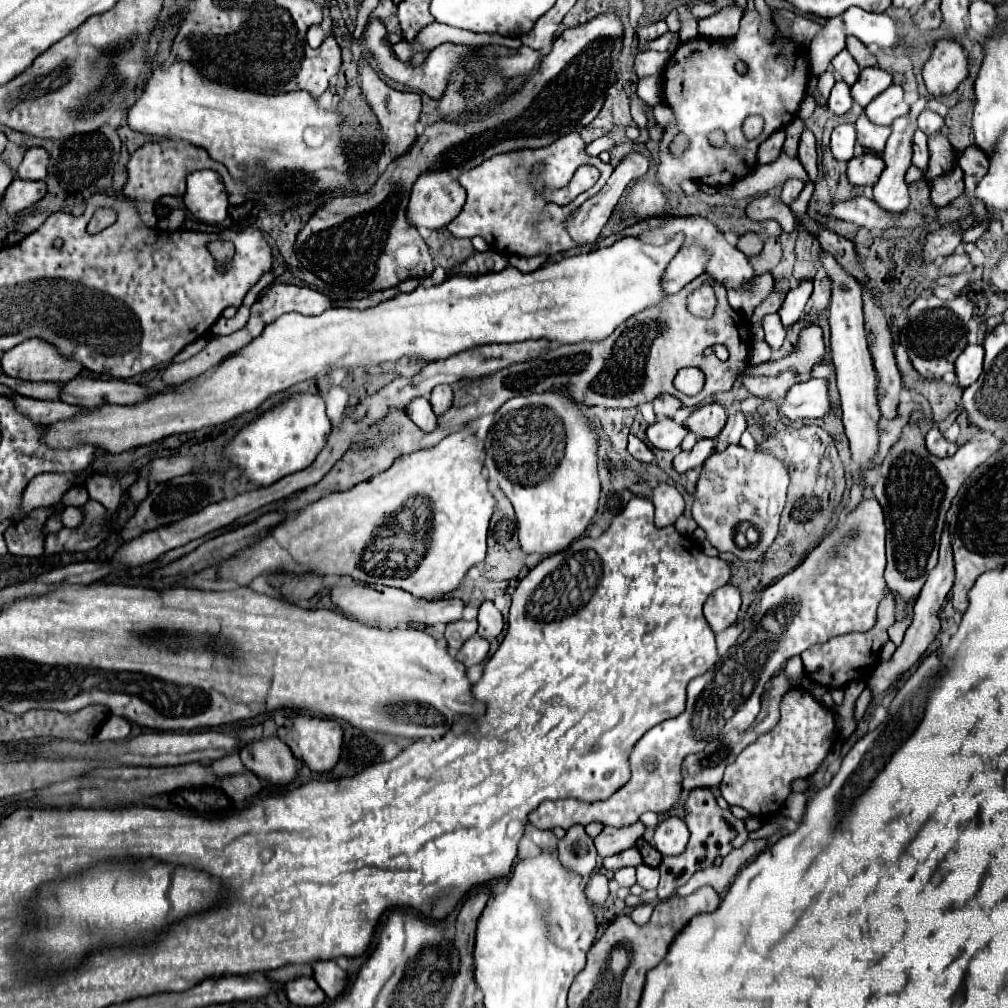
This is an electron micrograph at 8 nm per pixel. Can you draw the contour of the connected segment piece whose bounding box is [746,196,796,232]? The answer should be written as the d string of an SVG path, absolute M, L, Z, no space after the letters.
M760 196L754 198L748 206L746 206L746 216L750 220L778 220L780 226L784 228L784 232L792 232L796 226L796 216L794 212L782 204L780 200L772 200L770 196Z

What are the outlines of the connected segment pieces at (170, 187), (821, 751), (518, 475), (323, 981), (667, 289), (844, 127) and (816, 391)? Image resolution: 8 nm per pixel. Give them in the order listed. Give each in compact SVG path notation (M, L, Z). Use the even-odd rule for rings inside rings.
M158 140L158 142L150 142L150 144L144 144L142 148L138 148L128 162L128 180L122 188L122 194L124 194L124 198L128 198L132 202L154 202L160 196L168 196L168 194L170 196L182 196L186 190L186 176L190 172L206 170L206 168L216 170L224 178L226 190L230 194L230 202L244 202L246 200L248 188L242 182L234 182L230 178L226 166L214 162L206 154L206 150L194 148L188 142L178 142L178 140L176 142Z
M792 688L780 706L780 722L774 730L762 734L754 744L742 750L732 762L720 784L720 794L730 806L742 806L752 816L778 812L790 794L790 784L796 778L808 778L828 756L836 740L836 722L832 710L818 704L804 688Z
M524 394L510 398L494 418L494 426L486 438L486 468L490 478L496 478L504 494L510 498L516 520L520 546L526 554L552 556L580 538L588 528L598 508L600 480L598 480L598 434L578 404L566 394Z
M334 960L316 962L314 964L314 980L318 982L318 986L326 992L326 996L330 1000L338 998L348 986L348 974Z
M684 248L680 250L670 266L666 266L662 274L662 290L664 294L680 292L688 282L704 272L706 266L706 252L702 248Z
M840 124L834 128L830 138L830 150L836 160L848 162L854 156L854 144L856 144L854 124Z
M812 378L808 382L800 382L790 388L786 400L780 408L782 416L796 420L796 418L822 418L830 412L830 398L828 398L828 380L826 378Z

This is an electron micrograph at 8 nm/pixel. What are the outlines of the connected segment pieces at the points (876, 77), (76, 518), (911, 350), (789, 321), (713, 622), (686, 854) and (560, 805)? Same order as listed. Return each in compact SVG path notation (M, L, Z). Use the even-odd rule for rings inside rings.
M864 68L856 84L852 86L852 98L860 106L868 106L870 100L876 98L880 92L884 92L890 84L892 84L892 76L882 68Z
M68 506L68 508L64 508L62 510L62 514L60 514L60 520L62 520L62 524L66 526L66 528L74 528L74 526L78 526L80 522L82 522L82 510L80 508L74 508L74 506Z
M924 294L916 298L908 308L908 324L900 332L900 344L906 346L914 368L928 380L940 380L946 372L954 370L958 354L966 348L968 326L966 320L972 318L972 302L966 296L942 302L934 294Z
M800 280L800 284L796 288L788 290L786 300L784 300L782 308L778 310L784 326L792 326L794 322L798 322L802 318L810 294L812 294L812 280Z
M726 584L718 588L704 604L704 616L714 632L722 632L724 628L736 622L740 610L740 592L736 586Z
M698 788L692 790L688 794L688 800L684 804L686 816L684 822L688 824L690 830L690 842L686 846L686 850L678 856L664 856L658 870L660 870L660 884L658 884L658 898L666 900L670 898L676 888L680 888L686 880L690 880L690 876L702 868L708 868L716 856L726 856L730 854L734 848L742 846L748 838L748 830L744 826L744 820L734 818L734 814L730 810L722 810L712 794L710 788Z
M868 494L868 498L864 498L858 504L858 508L846 516L846 522L838 524L828 536L824 536L824 540L806 556L806 560L796 570L792 570L790 574L786 574L784 578L780 578L778 582L774 582L772 586L768 586L764 590L762 600L760 600L762 618L756 622L756 626L746 628L738 636L738 642L726 652L726 656L718 662L718 666L714 670L694 678L688 684L688 702L686 702L686 710L682 712L682 716L678 714L676 718L656 724L636 742L636 746L630 754L632 780L626 786L622 786L606 802L586 804L586 802L576 802L572 798L556 800L556 802L550 802L550 800L542 802L528 816L528 820L536 828L544 828L544 830L556 828L556 826L568 830L574 824L586 826L590 822L600 822L604 826L620 828L620 826L638 822L638 818L648 810L650 812L668 812L676 804L676 800L682 792L680 768L682 768L684 756L704 750L704 746L710 740L722 738L732 728L738 728L738 730L750 728L754 718L760 712L760 696L764 692L764 684L782 670L782 664L788 658L792 658L794 654L802 654L806 648L826 642L834 636L842 636L842 634L850 634L850 632L866 632L874 626L878 602L886 596L884 540L886 540L886 526L884 526L882 508L874 500L874 496ZM746 690L750 690L752 696L746 696L744 694Z

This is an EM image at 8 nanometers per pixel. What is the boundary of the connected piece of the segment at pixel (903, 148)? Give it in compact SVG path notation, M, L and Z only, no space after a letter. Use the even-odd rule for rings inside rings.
M906 114L892 124L892 134L882 152L886 166L874 184L874 202L888 212L904 212L910 206L904 174L912 164L912 136L914 128L910 126L910 114Z

